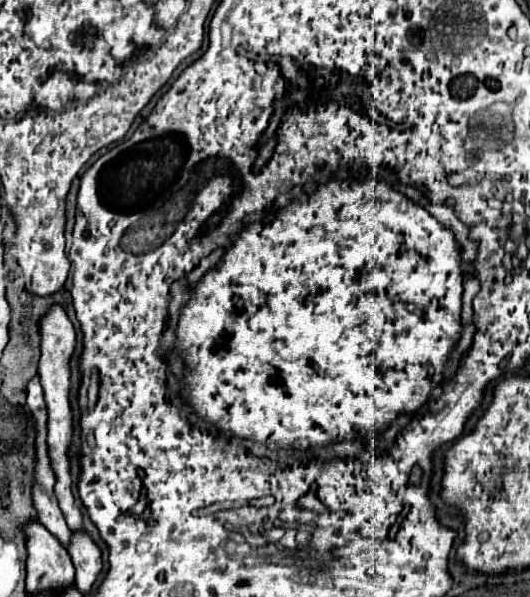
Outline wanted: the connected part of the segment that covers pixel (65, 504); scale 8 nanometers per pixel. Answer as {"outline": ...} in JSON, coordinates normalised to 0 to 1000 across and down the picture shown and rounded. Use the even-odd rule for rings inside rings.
{"outline":[[[98,511],[87,528],[75,531],[72,538],[72,551],[75,551],[75,608],[72,608],[72,628],[75,628],[75,645],[83,652],[83,672],[87,672],[87,685],[91,685],[91,765],[94,765],[94,779],[98,789],[106,796],[106,812],[102,812],[102,826],[109,836],[109,846],[125,866],[125,876],[132,886],[155,883],[155,863],[151,853],[140,846],[140,829],[136,829],[136,802],[128,792],[128,745],[132,745],[132,732],[136,732],[136,688],[132,688],[132,675],[128,675],[128,652],[132,652],[132,598],[140,588],[140,575],[143,575],[143,558],[140,548],[128,534],[128,528],[121,524],[121,518],[113,511]]]}

